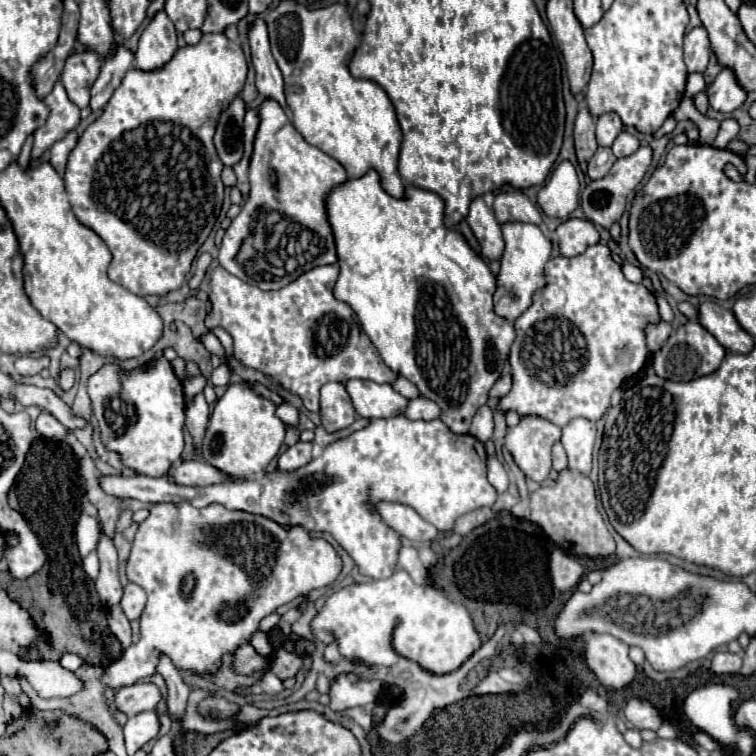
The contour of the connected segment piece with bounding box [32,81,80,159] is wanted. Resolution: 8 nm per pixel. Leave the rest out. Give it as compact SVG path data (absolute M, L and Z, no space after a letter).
M56 81L54 91L44 99L44 103L50 109L50 115L48 115L46 125L34 131L32 159L42 157L46 149L50 149L56 141L60 141L70 129L78 127L80 123L80 107L68 99L68 93L62 81Z

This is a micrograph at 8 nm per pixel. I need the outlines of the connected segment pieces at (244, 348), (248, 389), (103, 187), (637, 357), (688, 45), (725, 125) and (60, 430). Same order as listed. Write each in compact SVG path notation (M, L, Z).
M216 265L210 275L212 309L204 323L208 329L222 327L234 339L234 357L250 369L258 369L296 393L312 413L320 411L320 387L330 381L370 379L376 383L394 383L394 373L382 361L380 353L362 333L356 313L348 303L332 295L338 265L314 267L290 285L278 291L262 291L230 275Z
M250 381L230 385L226 393L216 401L202 441L202 455L206 463L234 479L248 479L256 473L262 473L266 465L278 455L280 445L284 443L286 425L276 417L276 409L278 405L258 395Z
M208 33L208 35L202 37L200 43L180 47L174 53L174 57L162 69L156 69L156 71L130 69L126 73L126 77L122 79L122 85L114 91L114 95L106 103L102 115L82 133L82 137L76 143L76 147L70 151L66 173L64 173L62 179L64 179L64 185L66 185L68 199L72 203L72 209L76 213L76 217L80 219L80 223L84 223L92 231L96 231L102 237L102 241L108 245L108 249L112 251L112 263L108 267L108 277L114 283L126 287L128 291L132 291L138 297L146 297L146 295L168 295L170 291L180 289L180 285L184 283L184 279L186 279L186 275L190 271L190 265L192 265L192 261L196 257L196 251L206 241L206 237L210 235L210 231L212 231L212 227L216 223L216 217L220 213L220 205L222 205L222 199L224 199L224 183L220 179L222 161L220 161L220 157L218 157L218 153L214 149L214 143L212 143L216 127L208 125L206 121L208 121L208 115L218 105L222 109L226 109L234 101L234 97L244 87L246 71L248 71L248 65L246 65L246 57L242 53L242 47L234 45L224 33Z
M596 243L576 257L554 257L546 263L546 283L556 285L564 293L564 303L558 307L546 307L540 293L534 295L532 305L516 321L516 339L510 349L512 389L498 401L498 411L516 411L520 417L536 415L562 427L574 417L598 421L610 407L610 395L622 385L624 379L636 375L646 359L646 327L660 323L660 311L656 297L642 283L630 283L622 267L612 259L606 243Z
M702 25L694 27L690 33L686 33L684 37L684 61L690 73L694 71L704 71L706 63L710 59L712 51L710 51L710 43L708 43L708 35L706 29Z
M724 119L724 121L720 123L718 137L716 137L716 141L714 141L712 145L718 147L718 149L726 149L728 143L734 141L734 139L738 137L738 133L740 133L740 125L738 125L738 121L736 121L736 119Z
M40 411L40 415L38 415L38 419L36 419L36 431L42 435L42 437L46 437L46 439L54 439L54 441L60 441L60 439L64 439L64 435L66 435L66 427L52 415L52 413L48 413L48 411Z

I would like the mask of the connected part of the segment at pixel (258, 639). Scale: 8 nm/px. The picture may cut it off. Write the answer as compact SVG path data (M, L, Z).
M256 631L254 635L252 635L252 645L258 649L258 653L262 653L264 657L268 657L270 653L272 653L272 649L270 649L270 645L268 645L268 641L266 641L266 633L264 631Z

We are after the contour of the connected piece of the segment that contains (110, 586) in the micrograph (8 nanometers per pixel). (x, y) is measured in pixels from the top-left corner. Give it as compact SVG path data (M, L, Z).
M102 535L102 541L96 547L100 557L100 575L96 579L96 589L100 595L100 601L104 605L120 603L122 599L122 585L118 579L118 555L114 543Z

